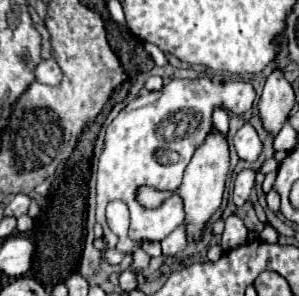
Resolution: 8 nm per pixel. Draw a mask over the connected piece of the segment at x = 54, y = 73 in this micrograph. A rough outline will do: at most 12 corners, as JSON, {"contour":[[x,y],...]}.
{"contour":[[41,60],[35,80],[57,86],[61,70],[55,60]]}

